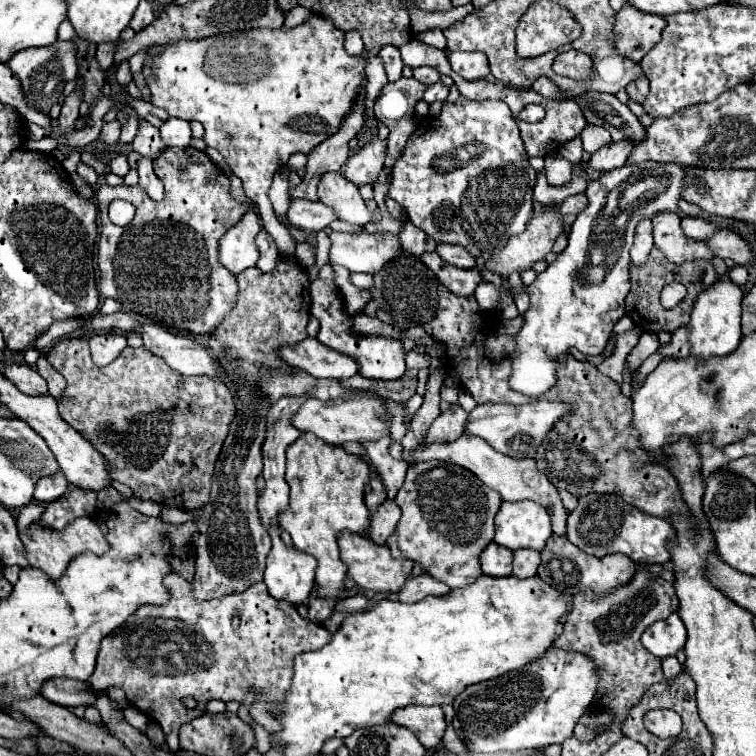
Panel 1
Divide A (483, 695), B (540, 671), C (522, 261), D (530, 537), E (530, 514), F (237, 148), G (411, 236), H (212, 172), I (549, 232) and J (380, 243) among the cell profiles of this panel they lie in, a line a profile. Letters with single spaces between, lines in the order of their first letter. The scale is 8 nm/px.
A B
C I
D E
F
G
H
J

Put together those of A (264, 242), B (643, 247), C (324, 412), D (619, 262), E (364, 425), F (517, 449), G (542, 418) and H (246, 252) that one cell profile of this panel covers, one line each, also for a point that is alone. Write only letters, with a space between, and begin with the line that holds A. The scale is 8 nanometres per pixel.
A
B
C E
D
F G
H

